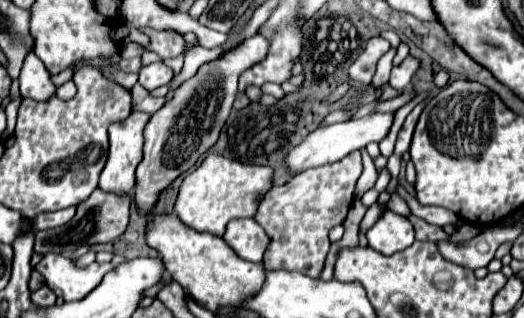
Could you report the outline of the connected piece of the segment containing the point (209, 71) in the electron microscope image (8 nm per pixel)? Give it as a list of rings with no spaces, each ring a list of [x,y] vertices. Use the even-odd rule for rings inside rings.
[[[257,32],[223,58],[203,64],[199,72],[191,80],[183,82],[175,90],[175,96],[151,116],[149,124],[145,126],[145,156],[137,166],[137,184],[133,190],[137,212],[141,216],[147,216],[155,208],[161,192],[177,176],[187,172],[199,160],[199,156],[217,142],[219,132],[231,112],[241,72],[259,64],[259,60],[267,56],[269,46],[269,40]]]

